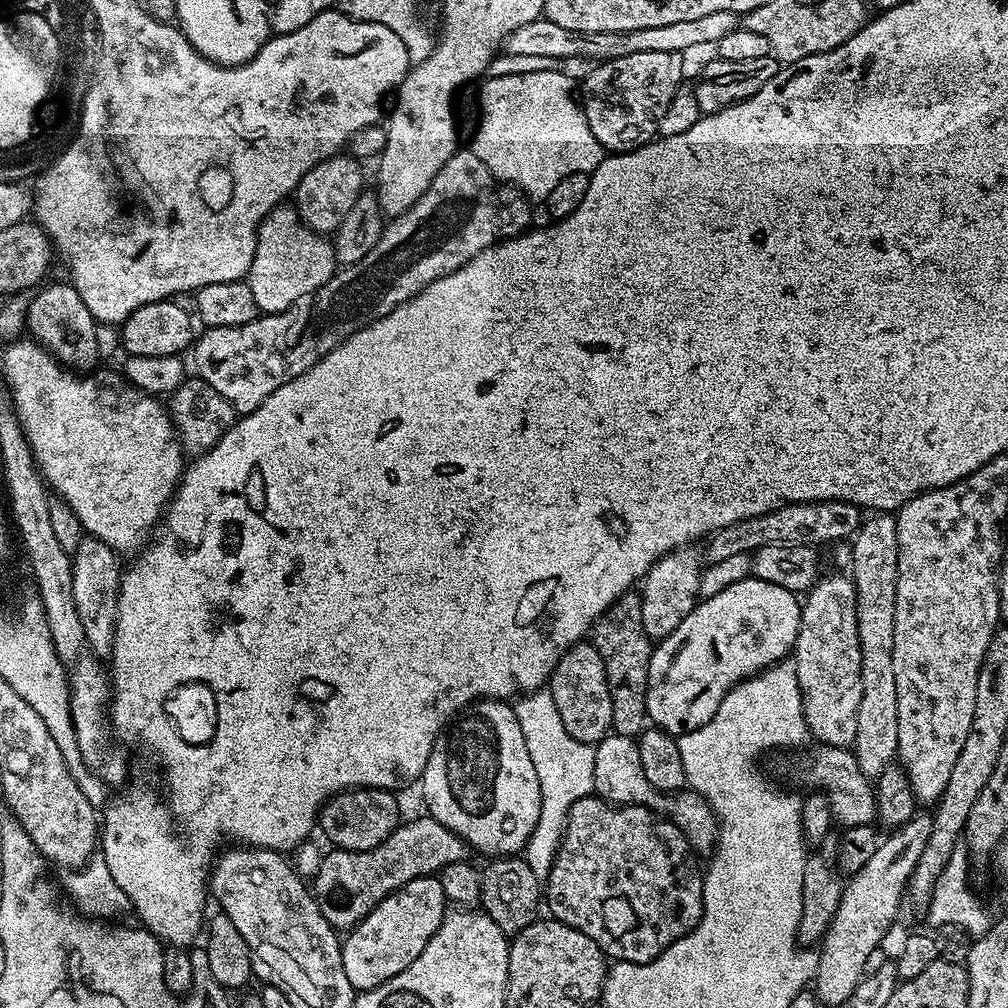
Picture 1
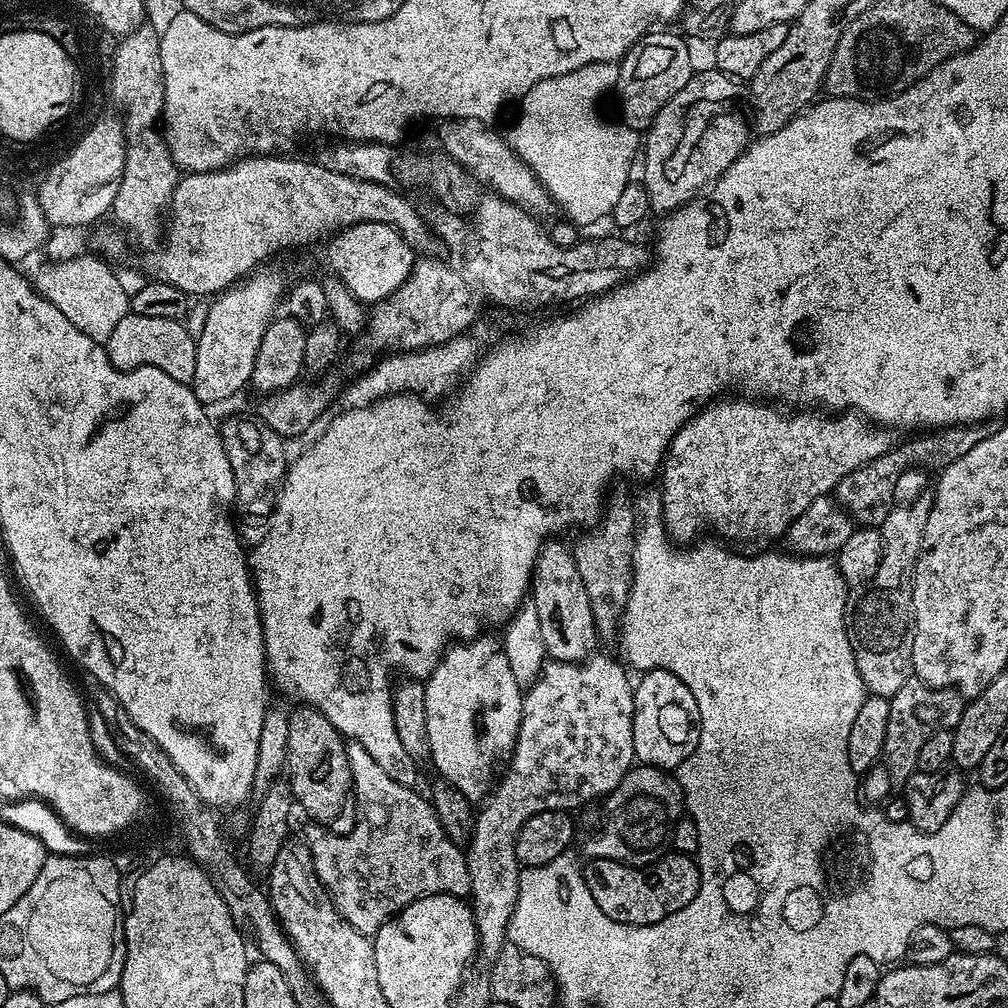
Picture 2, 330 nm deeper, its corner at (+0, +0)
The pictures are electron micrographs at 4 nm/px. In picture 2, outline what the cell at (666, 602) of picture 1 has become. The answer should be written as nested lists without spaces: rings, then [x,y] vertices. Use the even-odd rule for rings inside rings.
[[[717,398],[707,406],[701,407],[692,419],[678,429],[676,437],[668,445],[667,453],[664,457],[664,463],[658,473],[660,480],[660,501],[659,507],[662,509],[662,519],[664,529],[668,535],[676,542],[692,542],[697,539],[696,536],[703,530],[707,524],[713,524],[720,532],[729,532],[730,535],[736,536],[739,532],[745,532],[748,536],[780,536],[787,533],[788,527],[791,526],[797,518],[814,502],[814,498],[829,495],[835,489],[836,483],[846,474],[850,474],[866,462],[886,454],[893,448],[893,433],[889,429],[873,424],[867,416],[861,416],[852,410],[844,410],[839,414],[829,414],[824,410],[788,410],[792,412],[779,412],[776,408],[771,408],[771,403],[761,402],[756,398],[744,398],[748,400],[724,400],[728,398]]]

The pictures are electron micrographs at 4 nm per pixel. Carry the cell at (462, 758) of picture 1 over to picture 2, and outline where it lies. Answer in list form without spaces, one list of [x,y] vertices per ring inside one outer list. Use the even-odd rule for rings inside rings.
[[[481,634],[474,640],[453,643],[440,657],[435,670],[426,677],[424,697],[430,764],[440,771],[437,773],[443,779],[449,780],[455,788],[462,790],[462,794],[466,794],[468,800],[483,801],[492,791],[494,781],[497,779],[496,763],[500,759],[503,761],[511,757],[520,725],[520,711],[524,705],[524,692],[514,680],[501,641],[497,637]]]

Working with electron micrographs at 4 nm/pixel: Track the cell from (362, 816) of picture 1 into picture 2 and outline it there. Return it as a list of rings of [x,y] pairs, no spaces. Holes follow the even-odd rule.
[[[297,705],[288,715],[285,771],[293,799],[313,823],[344,835],[355,824],[352,771],[343,736],[328,718],[311,705]]]

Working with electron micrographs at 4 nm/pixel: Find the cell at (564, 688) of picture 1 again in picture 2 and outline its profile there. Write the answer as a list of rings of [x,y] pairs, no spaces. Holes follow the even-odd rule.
[[[560,538],[549,539],[540,548],[540,556],[536,559],[536,568],[532,572],[530,585],[530,602],[538,610],[539,629],[542,630],[547,655],[553,660],[586,660],[593,655],[592,648],[598,641],[598,633],[594,615],[591,613],[590,599],[587,598],[586,587],[578,574],[578,567],[572,557],[569,545],[564,545]]]

